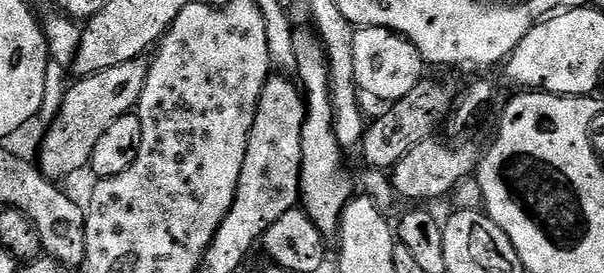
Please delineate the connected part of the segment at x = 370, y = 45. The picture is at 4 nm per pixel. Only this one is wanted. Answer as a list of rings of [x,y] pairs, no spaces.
[[[378,26],[358,27],[354,31],[352,52],[354,56],[354,78],[358,89],[387,104],[397,101],[400,95],[409,95],[412,88],[424,79],[425,63],[413,42],[393,31]]]

